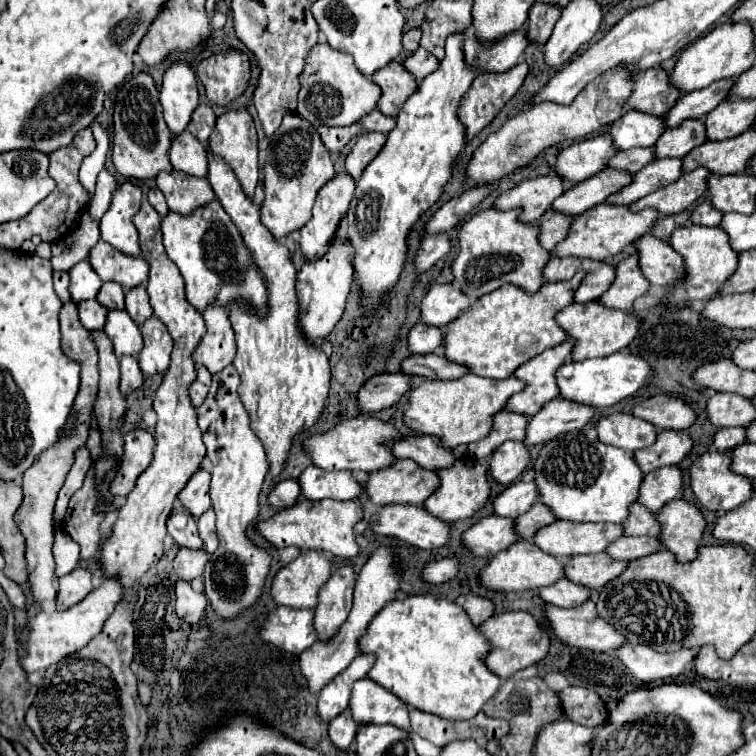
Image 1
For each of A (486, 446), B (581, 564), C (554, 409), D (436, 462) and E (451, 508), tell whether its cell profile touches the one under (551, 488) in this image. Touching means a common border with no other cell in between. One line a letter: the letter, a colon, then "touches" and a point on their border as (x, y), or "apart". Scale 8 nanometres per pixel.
A: apart
B: apart
C: touches (562, 434)
D: apart
E: apart

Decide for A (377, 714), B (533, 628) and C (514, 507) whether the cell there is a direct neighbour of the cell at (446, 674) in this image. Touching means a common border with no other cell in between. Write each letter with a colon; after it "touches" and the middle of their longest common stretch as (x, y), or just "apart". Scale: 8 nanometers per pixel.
A: touches (389, 691)
B: touches (488, 653)
C: apart

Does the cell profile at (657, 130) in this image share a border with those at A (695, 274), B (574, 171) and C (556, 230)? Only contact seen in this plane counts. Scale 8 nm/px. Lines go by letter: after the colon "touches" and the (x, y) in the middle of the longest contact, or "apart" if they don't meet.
A: apart
B: touches (613, 141)
C: apart

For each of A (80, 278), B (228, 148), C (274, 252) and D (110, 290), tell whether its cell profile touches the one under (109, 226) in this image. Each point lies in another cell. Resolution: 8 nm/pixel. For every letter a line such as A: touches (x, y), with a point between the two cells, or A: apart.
A: apart
B: apart
C: apart
D: apart

